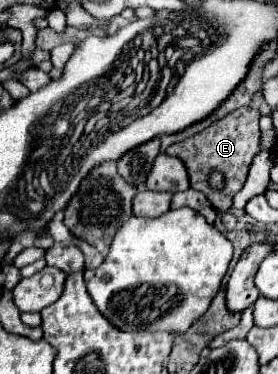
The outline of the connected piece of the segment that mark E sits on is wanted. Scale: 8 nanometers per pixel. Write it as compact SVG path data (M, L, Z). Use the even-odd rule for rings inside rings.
M239 108L233 114L229 114L227 118L209 126L205 132L197 134L197 138L193 136L193 138L187 138L185 142L169 146L167 154L177 156L185 164L185 168L189 172L189 182L193 182L191 184L193 190L203 192L215 210L227 212L233 204L233 196L243 188L249 166L251 166L253 158L259 154L259 150L261 150L259 112L255 108ZM195 142L197 142L197 154L195 154ZM213 170L219 170L225 174L225 190L221 190L221 192L209 188L207 178Z

